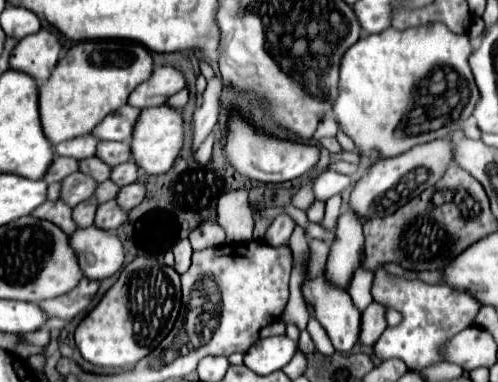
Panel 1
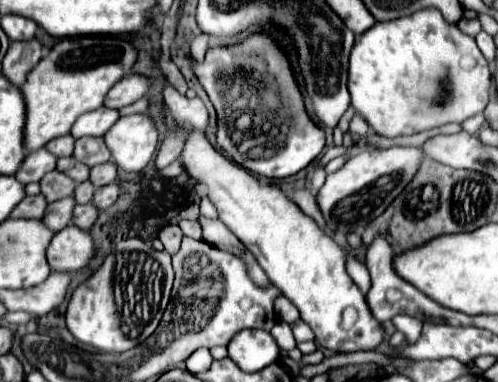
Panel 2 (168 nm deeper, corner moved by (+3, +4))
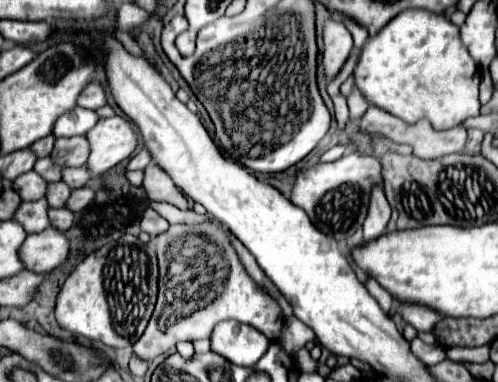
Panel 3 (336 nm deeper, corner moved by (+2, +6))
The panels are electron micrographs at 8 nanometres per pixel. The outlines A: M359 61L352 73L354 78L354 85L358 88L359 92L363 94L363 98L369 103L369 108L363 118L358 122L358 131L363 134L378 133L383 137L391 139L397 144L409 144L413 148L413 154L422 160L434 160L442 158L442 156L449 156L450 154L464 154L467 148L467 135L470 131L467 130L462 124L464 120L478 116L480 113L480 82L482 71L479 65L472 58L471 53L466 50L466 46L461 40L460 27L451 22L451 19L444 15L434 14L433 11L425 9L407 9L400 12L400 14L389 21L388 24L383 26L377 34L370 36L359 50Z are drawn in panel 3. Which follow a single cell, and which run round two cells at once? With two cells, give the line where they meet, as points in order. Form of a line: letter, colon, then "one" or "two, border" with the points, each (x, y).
A: two, border (369, 105), (375, 105), (384, 109), (408, 123), (425, 118), (438, 130), (460, 125)

